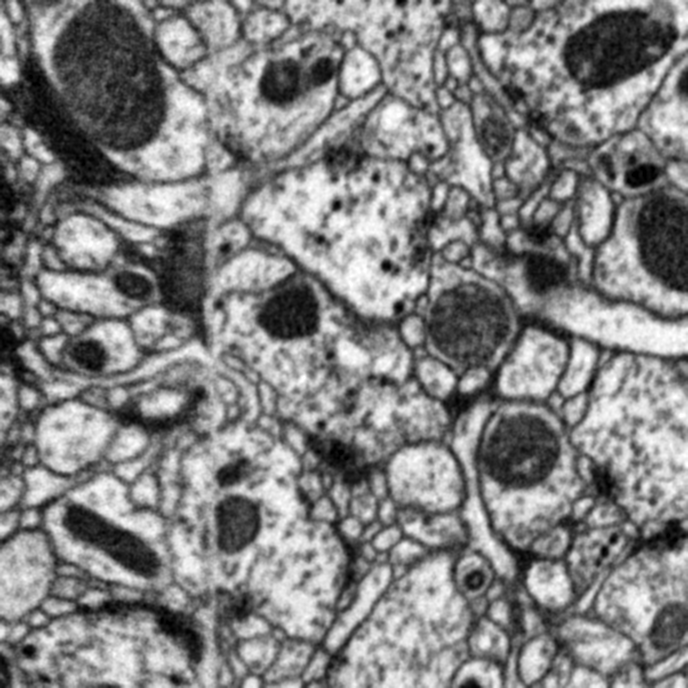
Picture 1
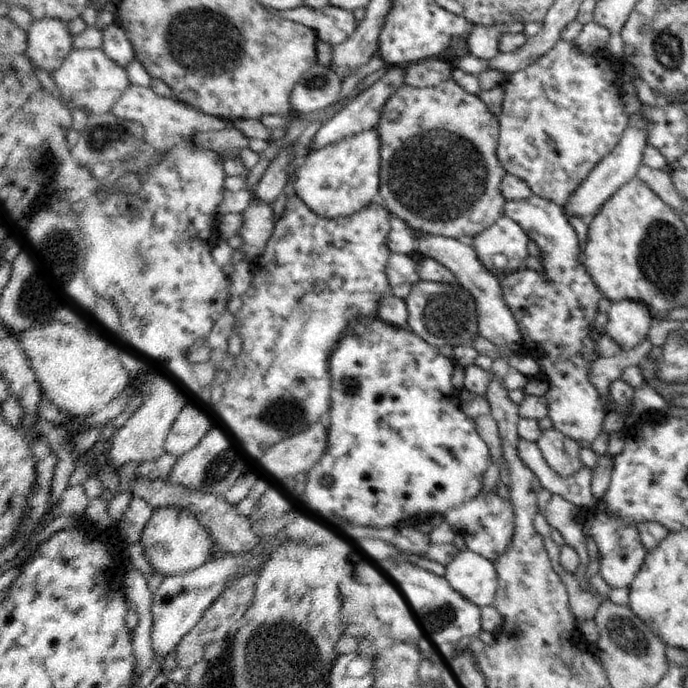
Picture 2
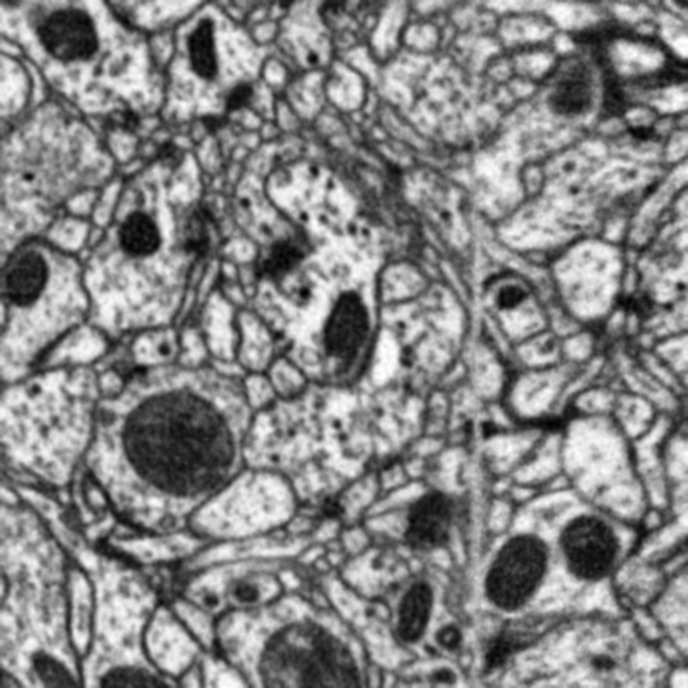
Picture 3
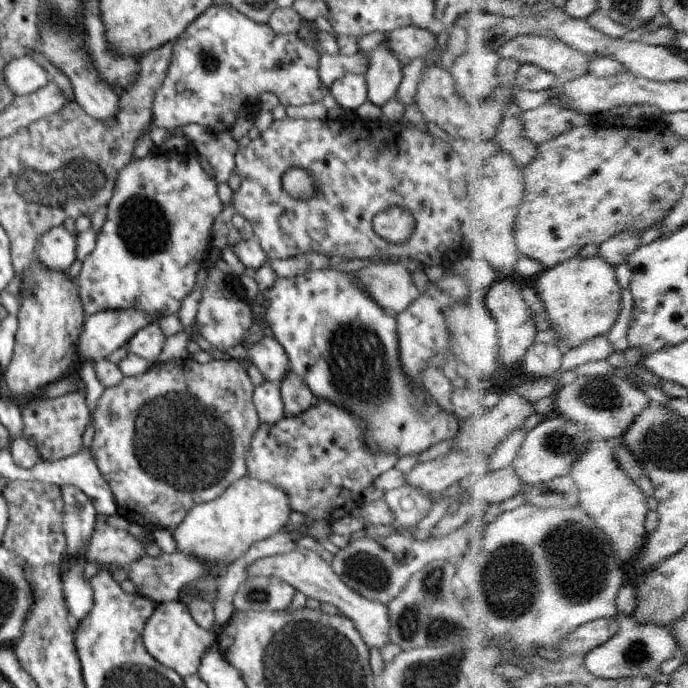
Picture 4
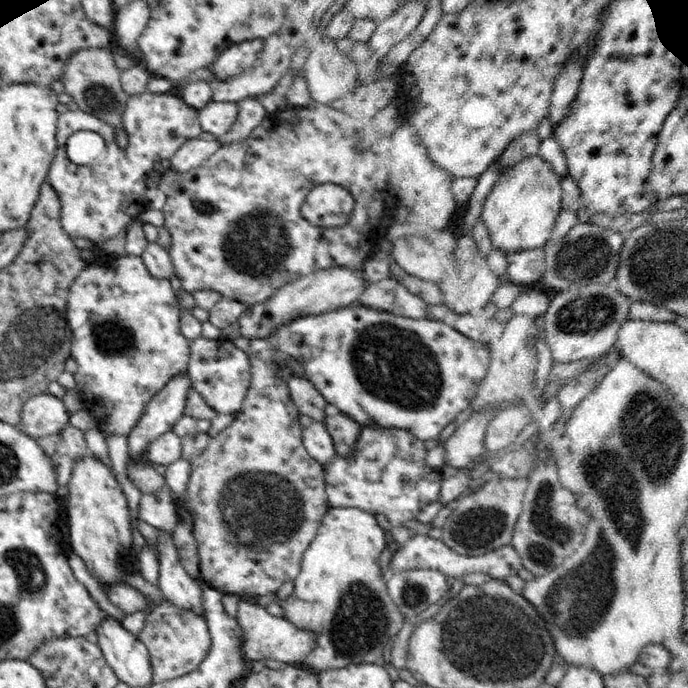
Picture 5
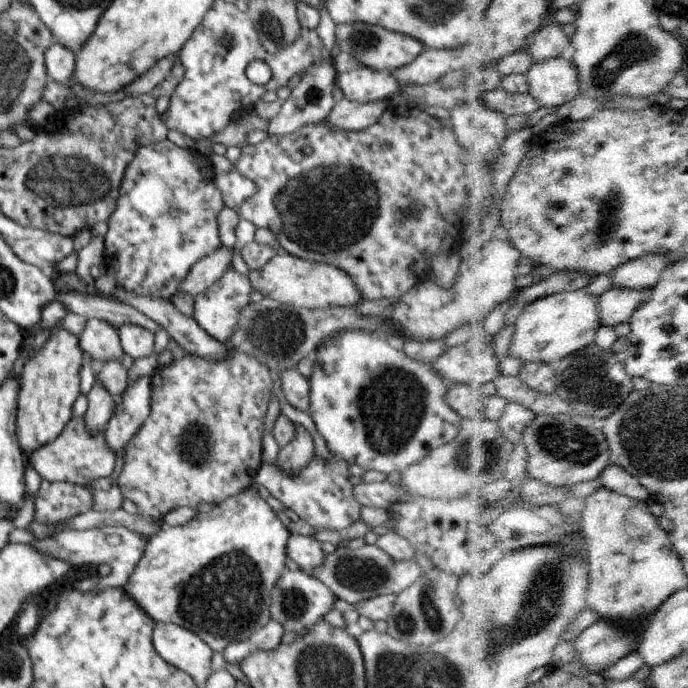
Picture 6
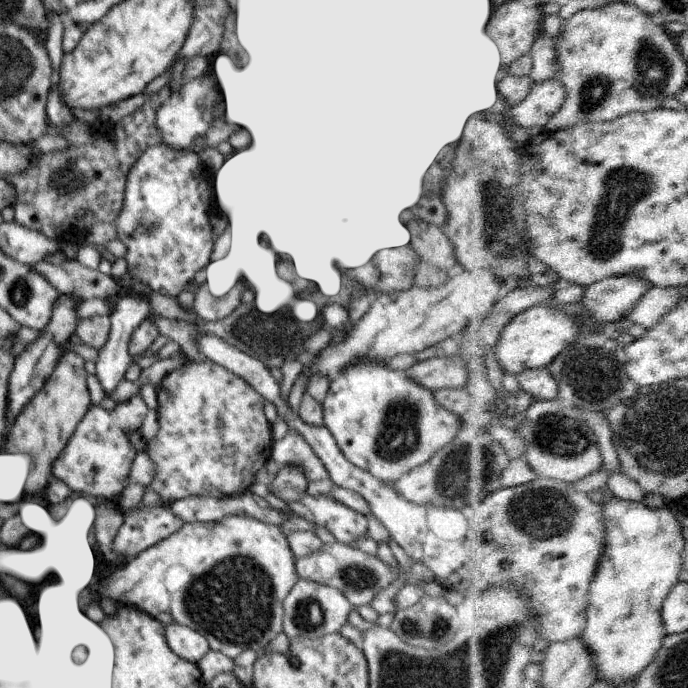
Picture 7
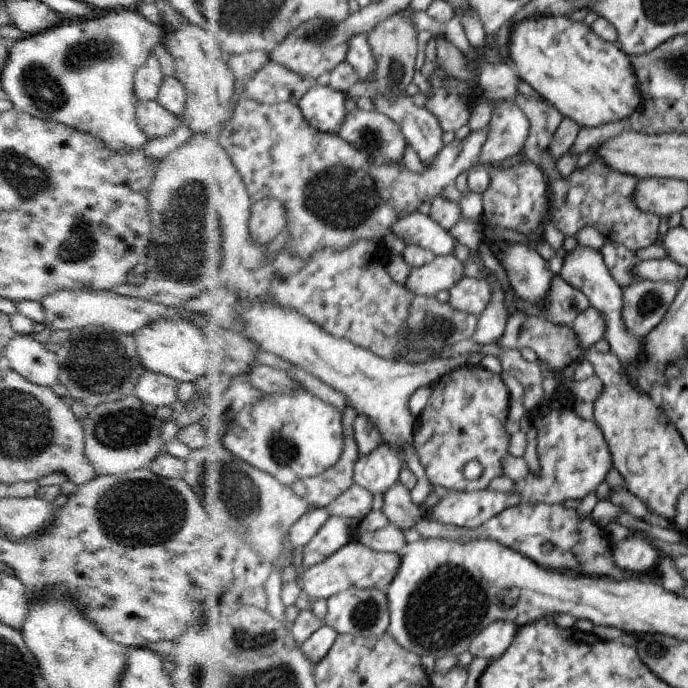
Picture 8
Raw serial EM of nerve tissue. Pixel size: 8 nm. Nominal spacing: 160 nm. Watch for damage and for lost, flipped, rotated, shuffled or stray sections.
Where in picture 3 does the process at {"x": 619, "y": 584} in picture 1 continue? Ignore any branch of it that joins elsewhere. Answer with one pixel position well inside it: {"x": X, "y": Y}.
{"x": 33, "y": 643}

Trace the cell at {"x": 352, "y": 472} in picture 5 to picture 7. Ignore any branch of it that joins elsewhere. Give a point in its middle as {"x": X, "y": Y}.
{"x": 346, "y": 525}

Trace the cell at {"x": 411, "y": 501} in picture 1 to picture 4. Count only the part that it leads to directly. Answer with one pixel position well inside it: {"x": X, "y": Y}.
{"x": 220, "y": 532}

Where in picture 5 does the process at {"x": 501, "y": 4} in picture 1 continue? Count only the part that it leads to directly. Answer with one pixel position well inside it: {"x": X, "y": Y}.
{"x": 99, "y": 203}

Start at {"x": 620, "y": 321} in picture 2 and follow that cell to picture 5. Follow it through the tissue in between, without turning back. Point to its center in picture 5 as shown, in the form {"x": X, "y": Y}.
{"x": 43, "y": 415}

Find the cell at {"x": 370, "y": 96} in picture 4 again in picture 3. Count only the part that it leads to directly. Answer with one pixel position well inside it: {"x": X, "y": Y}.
{"x": 394, "y": 15}

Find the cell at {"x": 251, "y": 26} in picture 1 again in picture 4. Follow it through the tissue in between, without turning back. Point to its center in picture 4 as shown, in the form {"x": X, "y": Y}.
{"x": 410, "y": 43}

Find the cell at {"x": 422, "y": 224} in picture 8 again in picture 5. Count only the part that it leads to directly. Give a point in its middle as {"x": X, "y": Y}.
{"x": 167, "y": 407}

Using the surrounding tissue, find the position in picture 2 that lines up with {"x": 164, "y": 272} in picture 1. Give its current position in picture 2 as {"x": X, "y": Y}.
{"x": 238, "y": 482}

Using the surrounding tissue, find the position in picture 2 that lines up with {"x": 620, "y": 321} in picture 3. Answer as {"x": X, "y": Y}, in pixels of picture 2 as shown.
{"x": 125, "y": 493}

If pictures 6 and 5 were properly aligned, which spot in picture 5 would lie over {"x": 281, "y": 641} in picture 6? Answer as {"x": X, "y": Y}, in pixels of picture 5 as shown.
{"x": 442, "y": 631}

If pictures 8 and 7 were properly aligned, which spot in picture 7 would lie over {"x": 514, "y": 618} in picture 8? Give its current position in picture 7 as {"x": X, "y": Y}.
{"x": 173, "y": 618}

